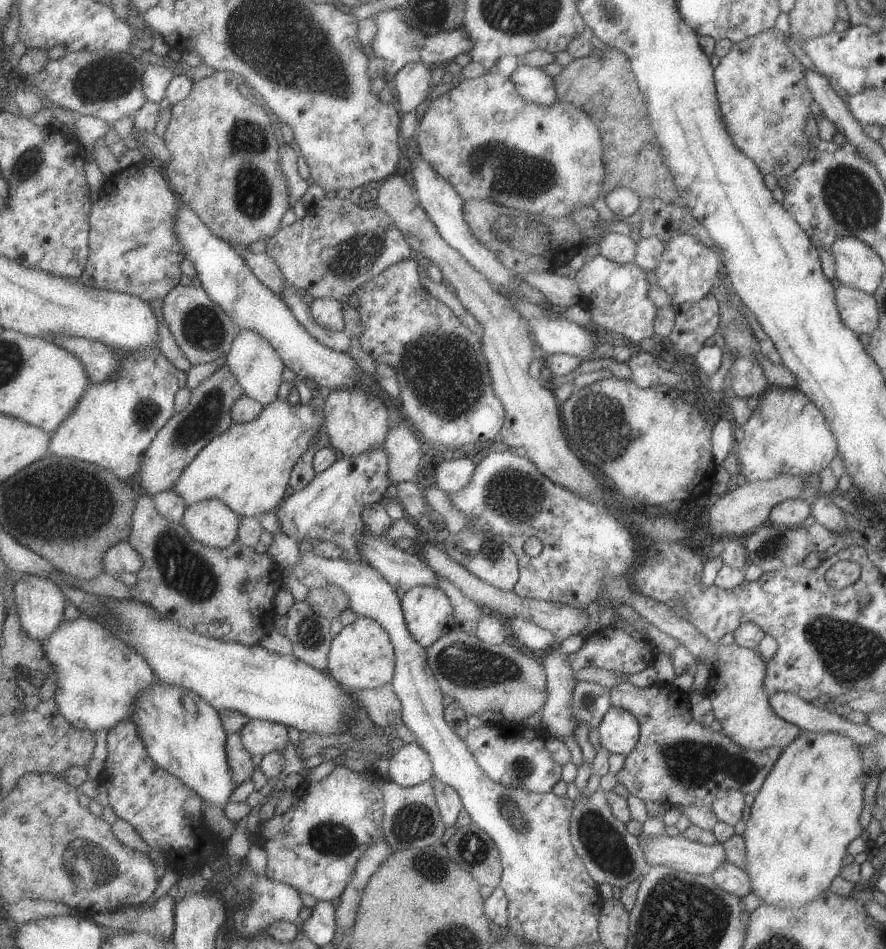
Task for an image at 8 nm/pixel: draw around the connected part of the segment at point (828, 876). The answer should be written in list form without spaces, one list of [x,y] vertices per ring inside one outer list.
[[[807,731],[797,735],[781,750],[761,788],[754,794],[742,834],[746,850],[744,867],[750,880],[750,892],[761,902],[796,907],[808,903],[828,888],[831,880],[840,873],[847,844],[864,835],[858,820],[863,806],[863,786],[868,778],[860,746],[841,733]]]

